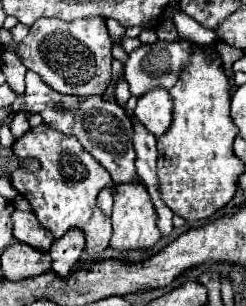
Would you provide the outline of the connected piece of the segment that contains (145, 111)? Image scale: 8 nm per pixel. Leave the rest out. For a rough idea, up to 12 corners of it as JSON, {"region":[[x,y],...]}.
{"region":[[156,86],[138,98],[134,116],[160,138],[172,120],[172,100]]}

